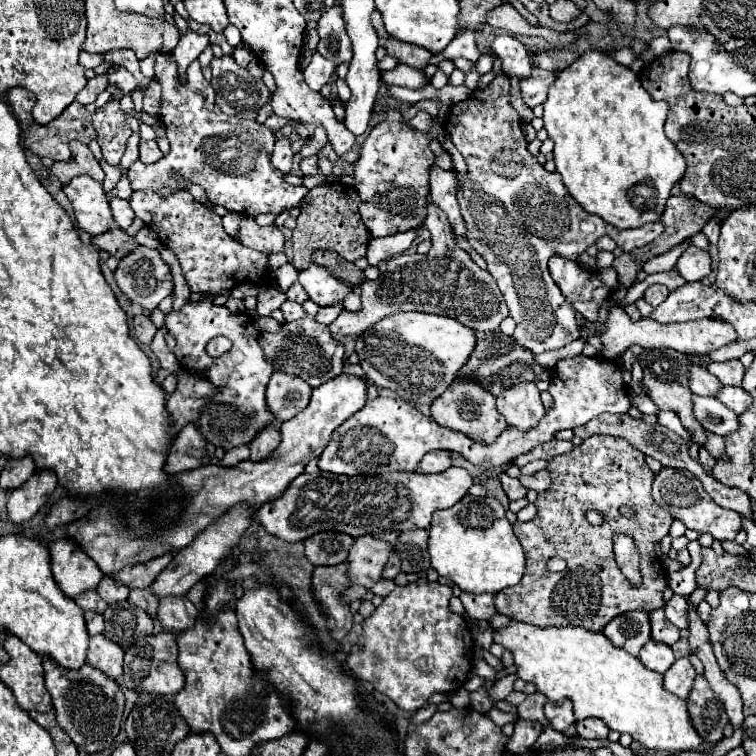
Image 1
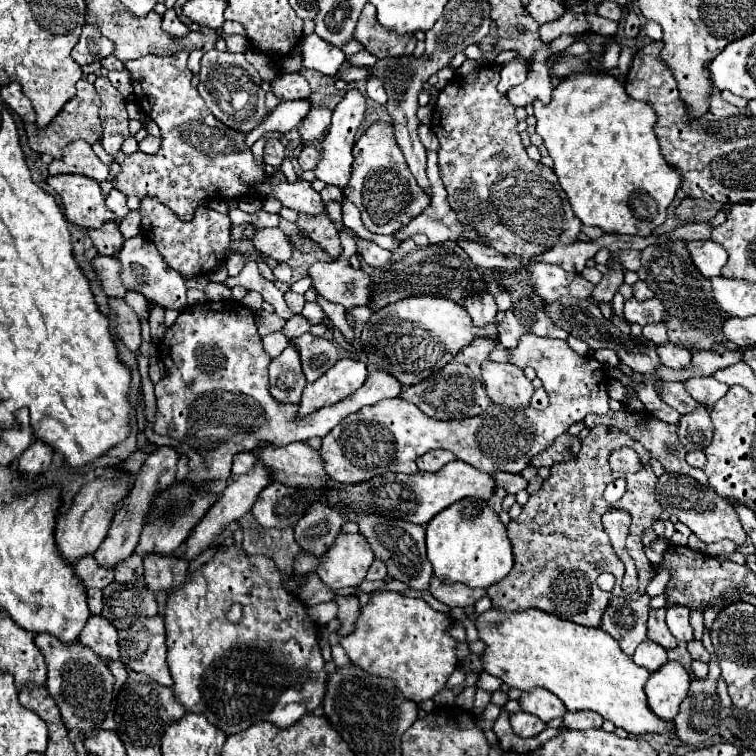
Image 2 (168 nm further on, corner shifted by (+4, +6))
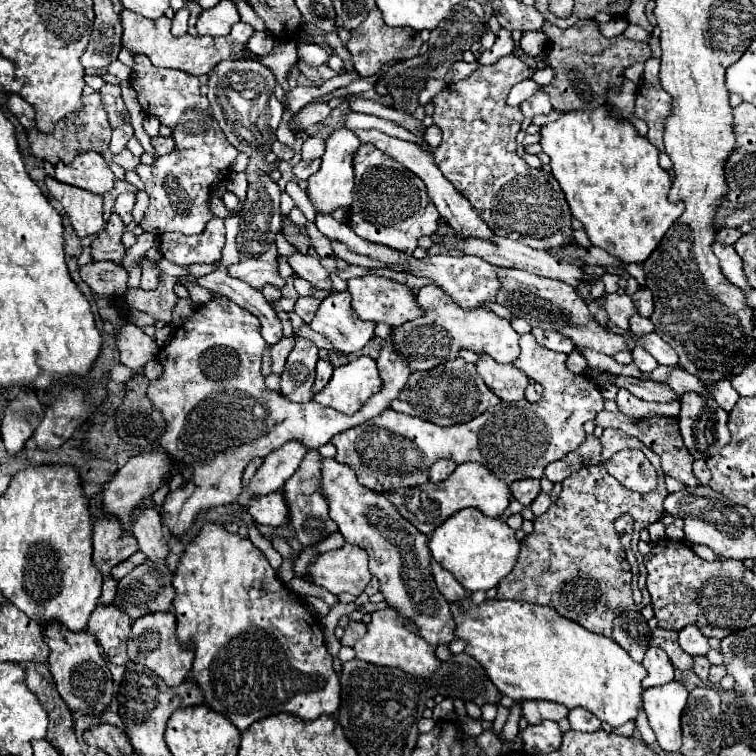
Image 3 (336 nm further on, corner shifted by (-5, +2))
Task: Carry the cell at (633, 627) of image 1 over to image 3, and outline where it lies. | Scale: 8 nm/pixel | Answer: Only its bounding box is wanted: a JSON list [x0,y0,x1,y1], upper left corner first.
[612,611,650,663]

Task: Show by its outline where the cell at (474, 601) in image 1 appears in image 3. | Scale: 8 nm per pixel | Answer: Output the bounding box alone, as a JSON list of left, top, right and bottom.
[432,559,470,603]

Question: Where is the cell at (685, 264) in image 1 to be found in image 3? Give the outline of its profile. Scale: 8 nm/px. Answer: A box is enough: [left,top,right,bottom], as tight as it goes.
[712,243,752,293]

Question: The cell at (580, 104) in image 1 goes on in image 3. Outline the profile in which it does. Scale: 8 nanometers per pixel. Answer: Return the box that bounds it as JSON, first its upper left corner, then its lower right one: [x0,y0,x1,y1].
[540,107,682,263]

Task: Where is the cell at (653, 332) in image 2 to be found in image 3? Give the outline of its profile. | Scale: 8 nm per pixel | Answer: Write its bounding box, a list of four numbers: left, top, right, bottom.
[630,315,654,333]

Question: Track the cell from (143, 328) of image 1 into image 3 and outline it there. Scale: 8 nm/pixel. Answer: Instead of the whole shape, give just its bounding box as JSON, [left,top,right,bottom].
[118,323,158,371]

